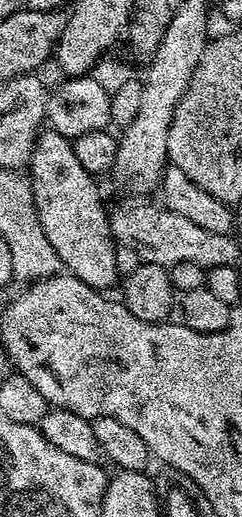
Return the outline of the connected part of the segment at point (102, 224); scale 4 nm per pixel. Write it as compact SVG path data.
M43 129L34 146L34 155L28 163L30 185L34 187L34 206L38 209L38 222L51 247L62 257L69 273L84 280L93 290L109 291L109 286L118 282L118 246L114 230L110 227L111 211L106 210L106 202L102 199L102 190L97 186L95 175L90 174L84 164L76 156L73 141L67 138L61 130Z

